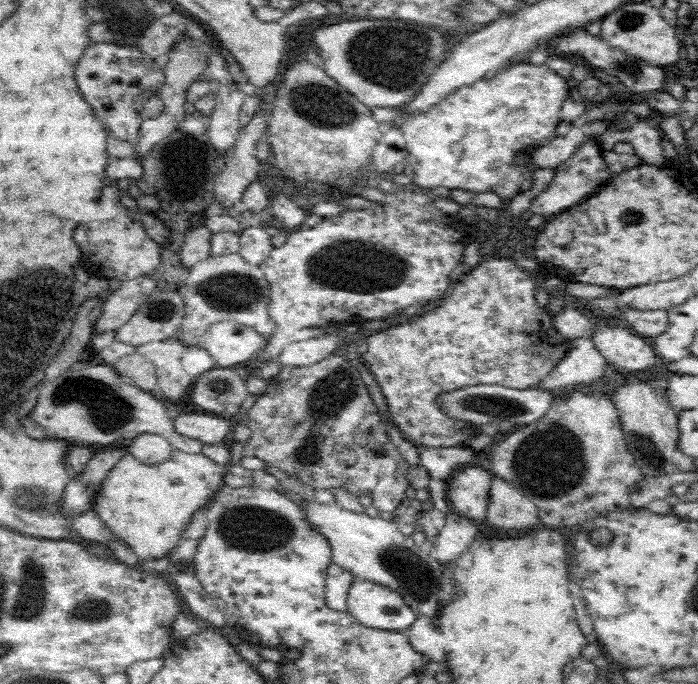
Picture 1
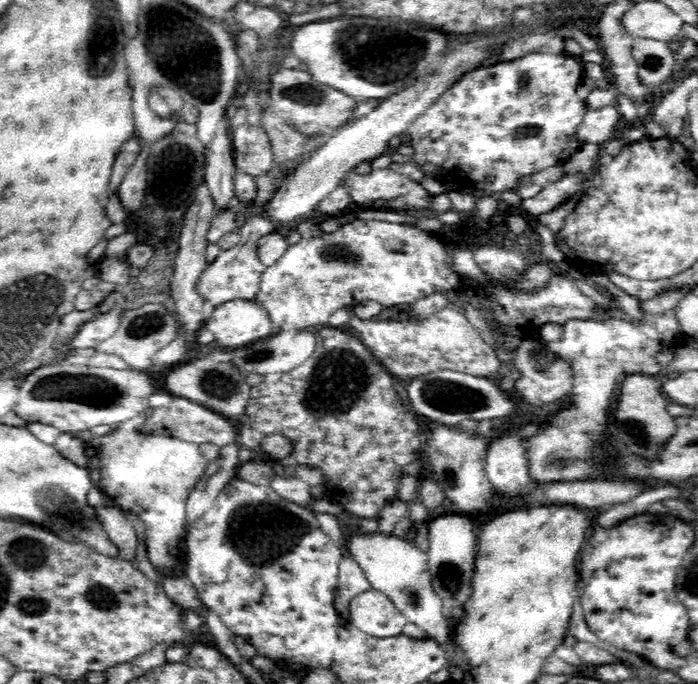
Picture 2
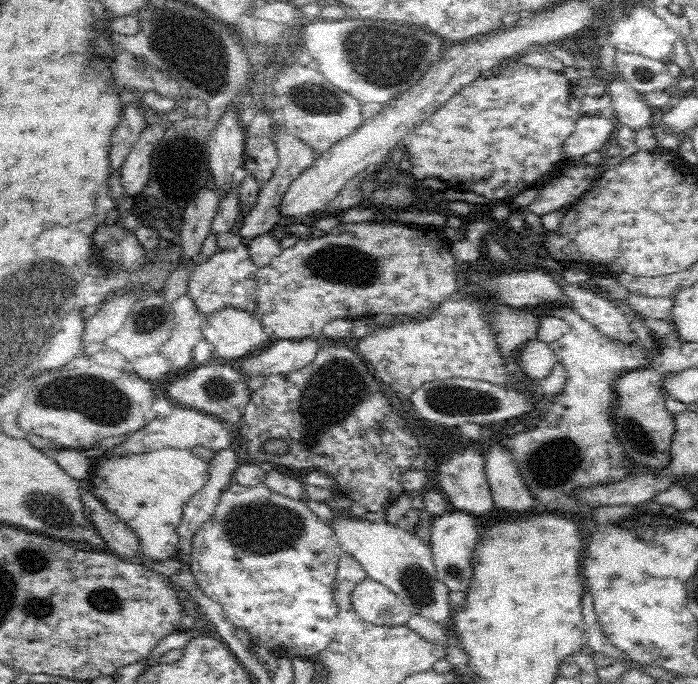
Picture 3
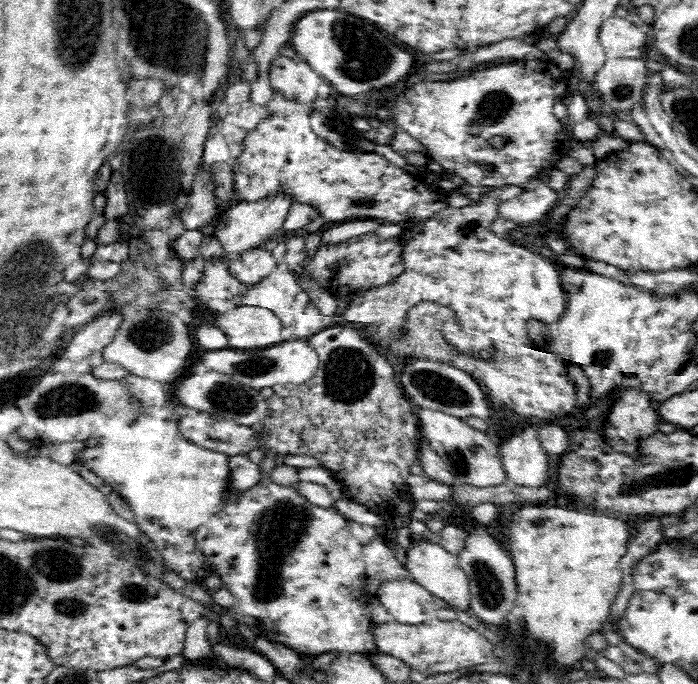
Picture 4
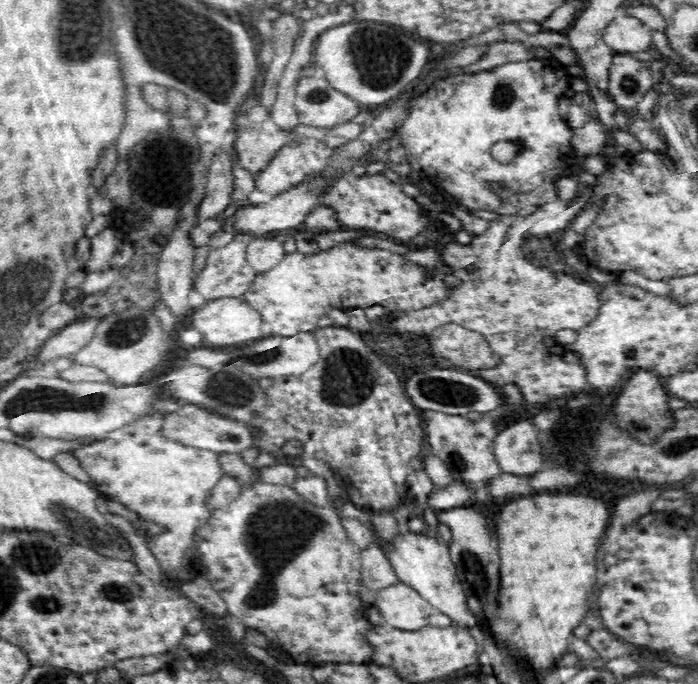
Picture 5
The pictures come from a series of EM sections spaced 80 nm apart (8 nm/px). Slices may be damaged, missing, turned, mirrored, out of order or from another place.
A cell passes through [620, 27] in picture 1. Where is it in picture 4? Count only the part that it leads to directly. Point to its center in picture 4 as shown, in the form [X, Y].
[614, 34]

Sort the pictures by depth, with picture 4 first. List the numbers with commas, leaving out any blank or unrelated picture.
4, 5, 2, 3, 1

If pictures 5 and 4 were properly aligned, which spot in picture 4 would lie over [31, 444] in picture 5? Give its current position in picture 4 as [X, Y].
[48, 450]

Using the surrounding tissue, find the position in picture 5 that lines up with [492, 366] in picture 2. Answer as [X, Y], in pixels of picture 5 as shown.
[495, 368]

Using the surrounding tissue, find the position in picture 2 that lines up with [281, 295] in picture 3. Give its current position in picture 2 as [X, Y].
[285, 288]

